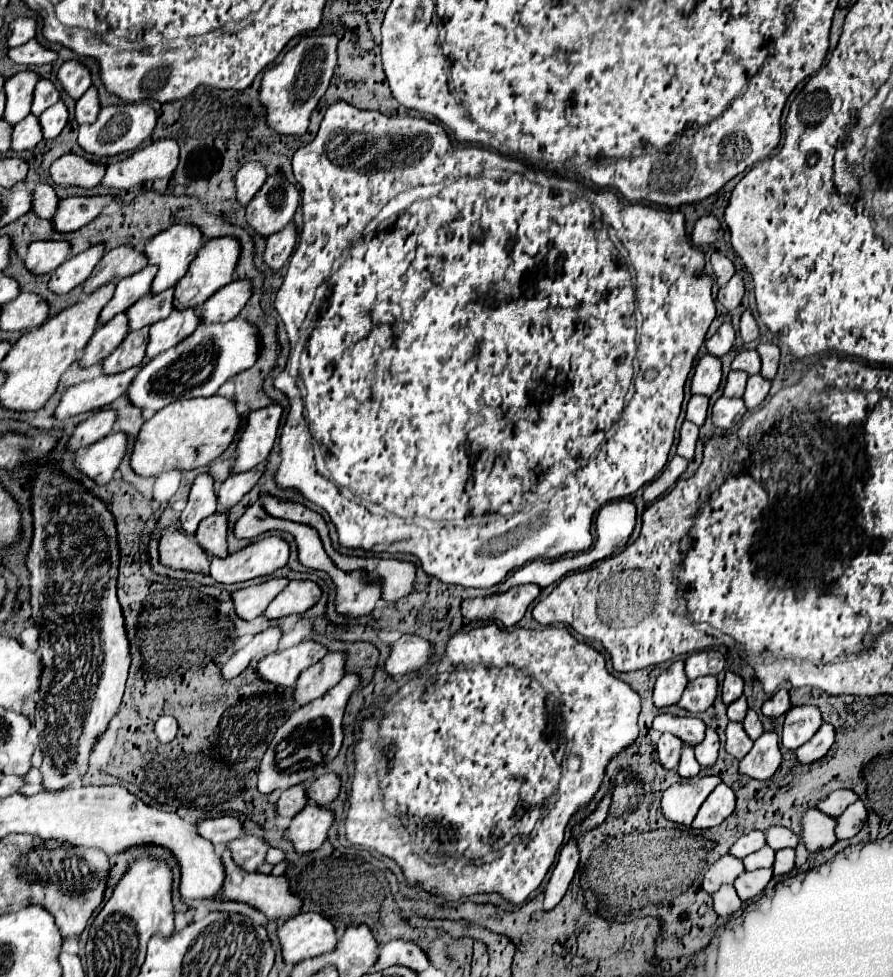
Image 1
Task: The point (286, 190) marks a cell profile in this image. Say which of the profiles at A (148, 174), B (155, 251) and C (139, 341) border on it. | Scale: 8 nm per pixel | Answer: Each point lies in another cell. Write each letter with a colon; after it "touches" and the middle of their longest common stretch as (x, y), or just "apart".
A: apart
B: apart
C: apart

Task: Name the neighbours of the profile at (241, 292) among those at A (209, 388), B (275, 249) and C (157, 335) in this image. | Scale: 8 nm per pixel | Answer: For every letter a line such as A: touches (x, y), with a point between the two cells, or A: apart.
A: touches (220, 322)
B: apart
C: touches (198, 316)

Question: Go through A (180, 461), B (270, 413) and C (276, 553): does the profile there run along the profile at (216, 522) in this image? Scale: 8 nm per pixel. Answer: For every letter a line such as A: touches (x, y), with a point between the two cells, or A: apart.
A: apart
B: apart
C: touches (218, 557)

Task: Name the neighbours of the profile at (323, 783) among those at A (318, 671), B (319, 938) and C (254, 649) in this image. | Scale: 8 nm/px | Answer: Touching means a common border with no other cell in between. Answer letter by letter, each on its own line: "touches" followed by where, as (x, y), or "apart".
A: apart
B: apart
C: apart

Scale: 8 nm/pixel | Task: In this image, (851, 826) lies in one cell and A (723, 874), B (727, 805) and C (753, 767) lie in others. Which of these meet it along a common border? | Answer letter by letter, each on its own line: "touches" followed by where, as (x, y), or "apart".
A: apart
B: apart
C: apart

